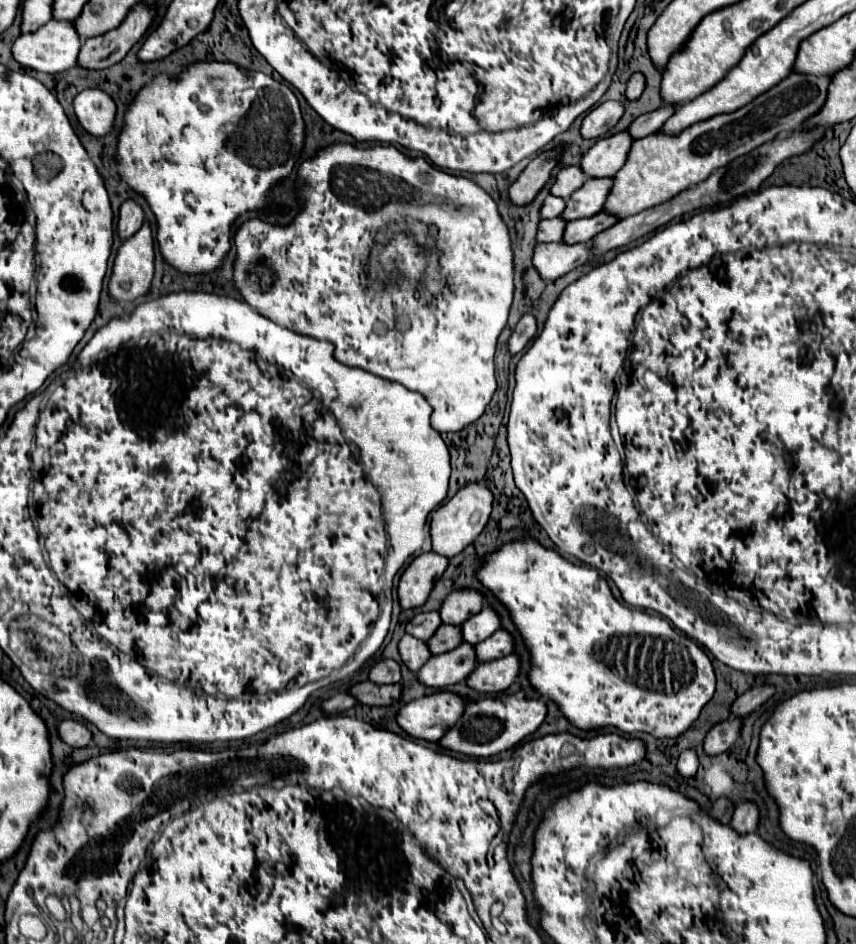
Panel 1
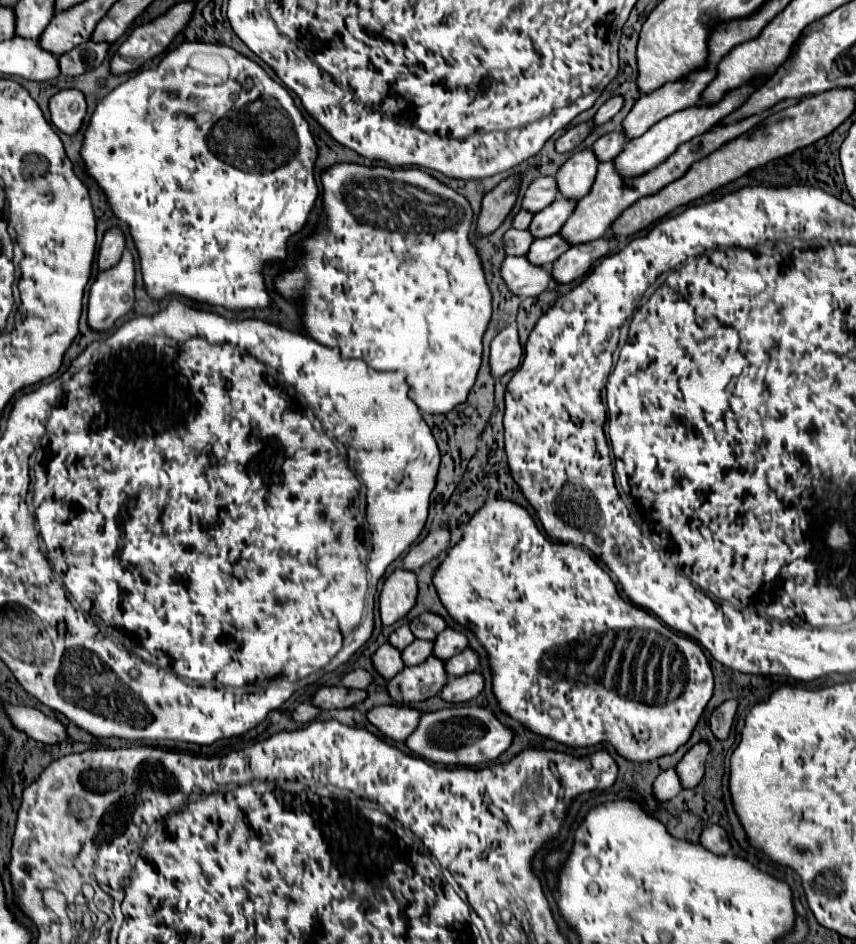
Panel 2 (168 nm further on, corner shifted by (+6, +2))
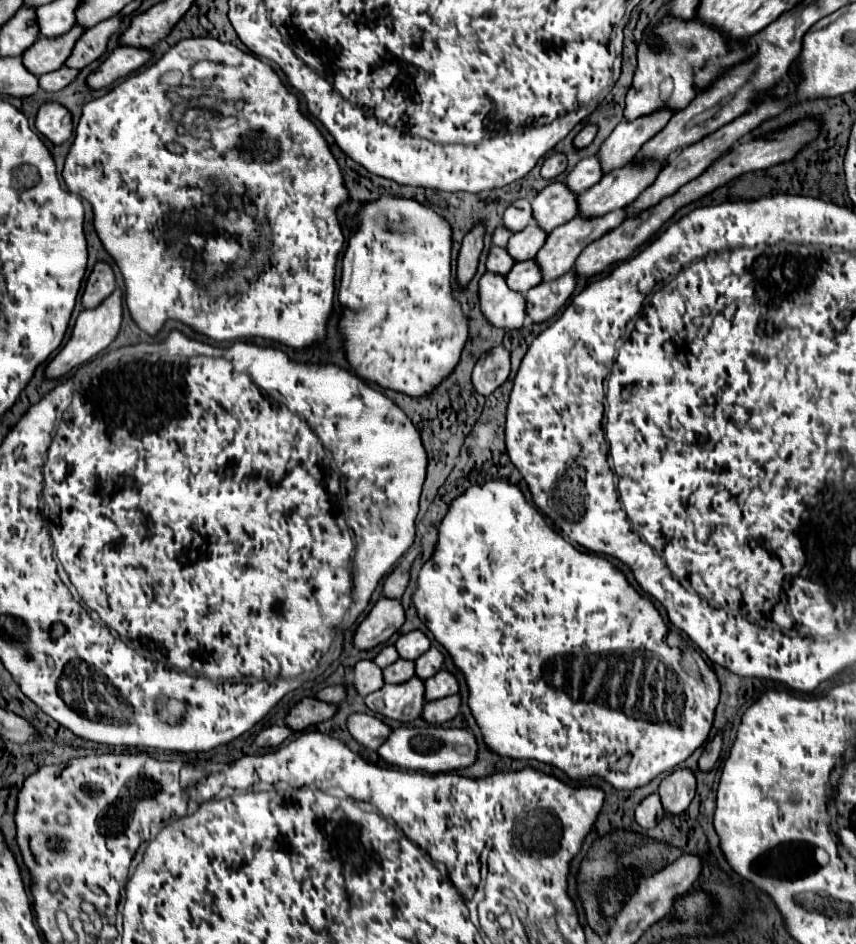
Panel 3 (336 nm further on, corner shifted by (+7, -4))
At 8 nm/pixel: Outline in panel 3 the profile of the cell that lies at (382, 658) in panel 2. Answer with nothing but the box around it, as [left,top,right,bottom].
[355,660,385,696]

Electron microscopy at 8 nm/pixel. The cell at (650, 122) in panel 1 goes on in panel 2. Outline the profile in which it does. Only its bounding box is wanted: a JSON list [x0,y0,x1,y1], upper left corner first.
[592,132,626,162]

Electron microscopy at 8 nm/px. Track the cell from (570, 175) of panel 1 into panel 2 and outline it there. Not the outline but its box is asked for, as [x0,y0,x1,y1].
[522,178,558,212]

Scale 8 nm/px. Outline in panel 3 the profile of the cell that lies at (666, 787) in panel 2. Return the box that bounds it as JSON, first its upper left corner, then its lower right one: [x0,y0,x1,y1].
[635,794,665,828]

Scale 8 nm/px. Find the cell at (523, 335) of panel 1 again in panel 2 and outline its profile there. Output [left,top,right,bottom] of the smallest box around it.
[490,326,522,378]

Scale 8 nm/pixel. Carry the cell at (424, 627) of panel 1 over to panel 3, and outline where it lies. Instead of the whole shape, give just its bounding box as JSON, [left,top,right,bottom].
[375,646,399,666]

